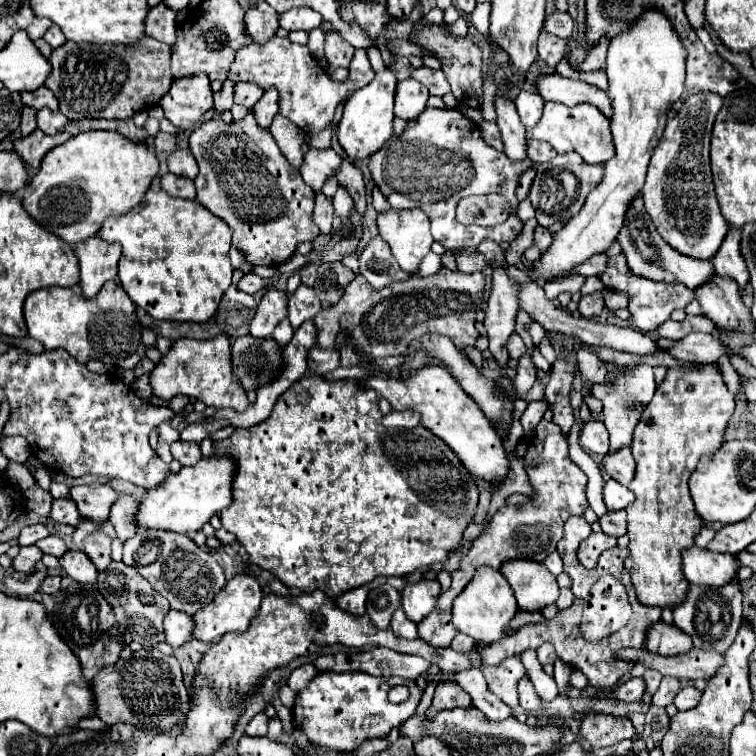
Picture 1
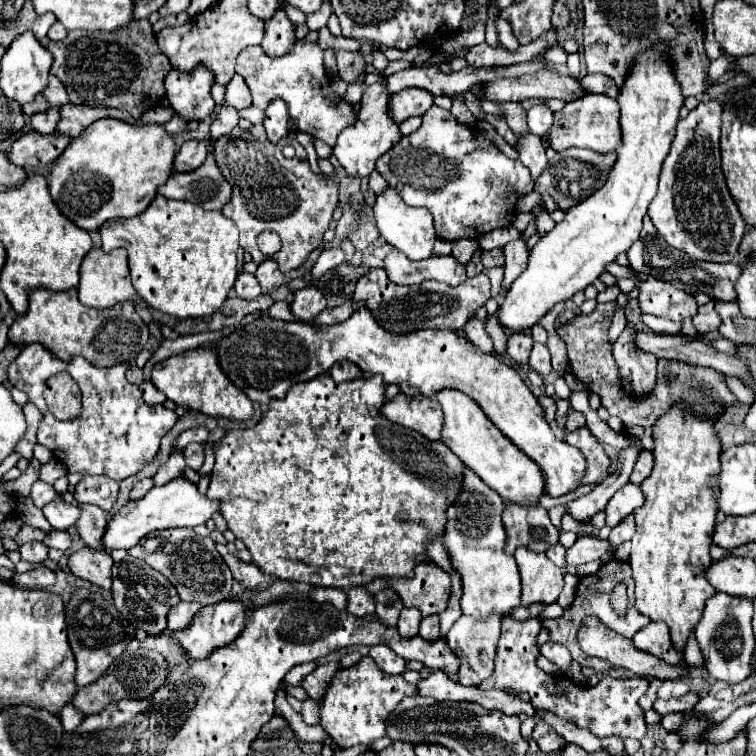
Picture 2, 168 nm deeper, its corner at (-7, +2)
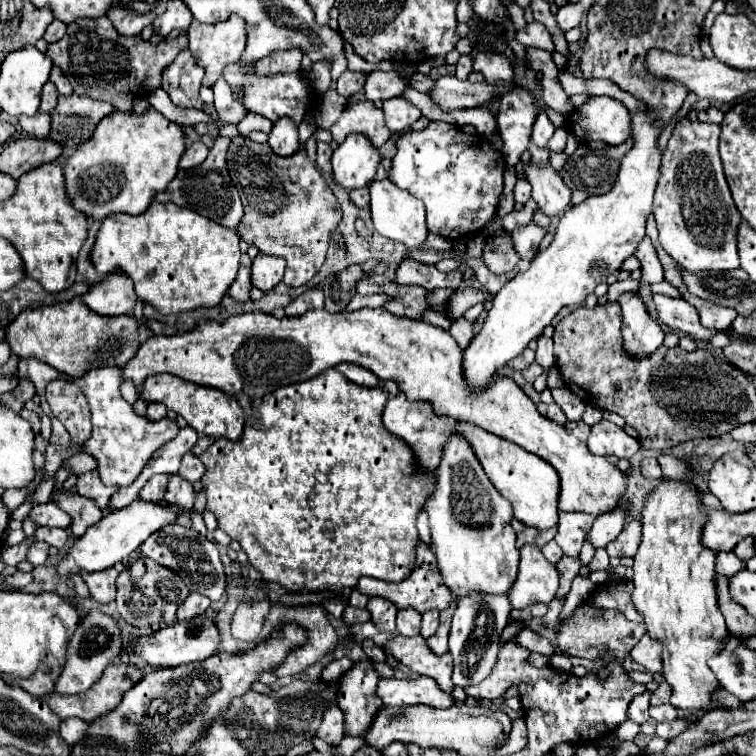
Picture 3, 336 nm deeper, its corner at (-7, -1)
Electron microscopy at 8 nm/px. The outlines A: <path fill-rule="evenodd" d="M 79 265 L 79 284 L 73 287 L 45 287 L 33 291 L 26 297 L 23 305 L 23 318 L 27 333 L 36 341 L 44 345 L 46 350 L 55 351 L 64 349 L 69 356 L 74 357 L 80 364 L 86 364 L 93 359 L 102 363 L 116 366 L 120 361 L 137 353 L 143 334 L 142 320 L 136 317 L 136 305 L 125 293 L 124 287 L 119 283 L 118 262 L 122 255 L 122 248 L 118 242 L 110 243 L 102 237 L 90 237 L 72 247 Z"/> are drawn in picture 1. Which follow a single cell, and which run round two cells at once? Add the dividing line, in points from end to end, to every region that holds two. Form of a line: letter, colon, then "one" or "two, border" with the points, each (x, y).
A: two, border (116, 278), (108, 280), (90, 298), (87, 298), (82, 293), (80, 284)

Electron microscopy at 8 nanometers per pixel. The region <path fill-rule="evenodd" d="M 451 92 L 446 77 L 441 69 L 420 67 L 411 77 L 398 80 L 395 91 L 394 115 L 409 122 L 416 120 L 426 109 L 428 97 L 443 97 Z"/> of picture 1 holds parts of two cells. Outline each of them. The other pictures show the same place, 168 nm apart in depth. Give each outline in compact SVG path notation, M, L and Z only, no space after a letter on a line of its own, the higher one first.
M420 67L413 71L412 76L420 81L429 89L430 96L443 97L446 93L451 92L446 77L441 69L429 69L429 67Z
M414 76L398 80L395 91L394 115L409 122L416 120L420 113L426 109L429 89L421 85Z

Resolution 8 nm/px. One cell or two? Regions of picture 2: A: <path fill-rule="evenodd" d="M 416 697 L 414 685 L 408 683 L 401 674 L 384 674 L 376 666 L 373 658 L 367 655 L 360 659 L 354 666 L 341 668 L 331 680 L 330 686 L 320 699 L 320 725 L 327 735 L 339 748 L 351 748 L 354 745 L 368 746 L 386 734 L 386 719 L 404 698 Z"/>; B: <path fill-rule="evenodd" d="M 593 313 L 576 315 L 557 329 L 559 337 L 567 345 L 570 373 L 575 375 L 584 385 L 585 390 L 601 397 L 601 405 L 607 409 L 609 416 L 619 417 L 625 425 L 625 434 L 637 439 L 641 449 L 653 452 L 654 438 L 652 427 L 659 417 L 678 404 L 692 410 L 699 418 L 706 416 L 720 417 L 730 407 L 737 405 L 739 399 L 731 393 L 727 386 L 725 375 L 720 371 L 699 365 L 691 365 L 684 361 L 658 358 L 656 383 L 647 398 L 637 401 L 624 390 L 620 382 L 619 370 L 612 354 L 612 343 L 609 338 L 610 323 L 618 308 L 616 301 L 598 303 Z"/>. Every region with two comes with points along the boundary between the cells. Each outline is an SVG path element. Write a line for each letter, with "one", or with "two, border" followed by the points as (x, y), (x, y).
A: one
B: one

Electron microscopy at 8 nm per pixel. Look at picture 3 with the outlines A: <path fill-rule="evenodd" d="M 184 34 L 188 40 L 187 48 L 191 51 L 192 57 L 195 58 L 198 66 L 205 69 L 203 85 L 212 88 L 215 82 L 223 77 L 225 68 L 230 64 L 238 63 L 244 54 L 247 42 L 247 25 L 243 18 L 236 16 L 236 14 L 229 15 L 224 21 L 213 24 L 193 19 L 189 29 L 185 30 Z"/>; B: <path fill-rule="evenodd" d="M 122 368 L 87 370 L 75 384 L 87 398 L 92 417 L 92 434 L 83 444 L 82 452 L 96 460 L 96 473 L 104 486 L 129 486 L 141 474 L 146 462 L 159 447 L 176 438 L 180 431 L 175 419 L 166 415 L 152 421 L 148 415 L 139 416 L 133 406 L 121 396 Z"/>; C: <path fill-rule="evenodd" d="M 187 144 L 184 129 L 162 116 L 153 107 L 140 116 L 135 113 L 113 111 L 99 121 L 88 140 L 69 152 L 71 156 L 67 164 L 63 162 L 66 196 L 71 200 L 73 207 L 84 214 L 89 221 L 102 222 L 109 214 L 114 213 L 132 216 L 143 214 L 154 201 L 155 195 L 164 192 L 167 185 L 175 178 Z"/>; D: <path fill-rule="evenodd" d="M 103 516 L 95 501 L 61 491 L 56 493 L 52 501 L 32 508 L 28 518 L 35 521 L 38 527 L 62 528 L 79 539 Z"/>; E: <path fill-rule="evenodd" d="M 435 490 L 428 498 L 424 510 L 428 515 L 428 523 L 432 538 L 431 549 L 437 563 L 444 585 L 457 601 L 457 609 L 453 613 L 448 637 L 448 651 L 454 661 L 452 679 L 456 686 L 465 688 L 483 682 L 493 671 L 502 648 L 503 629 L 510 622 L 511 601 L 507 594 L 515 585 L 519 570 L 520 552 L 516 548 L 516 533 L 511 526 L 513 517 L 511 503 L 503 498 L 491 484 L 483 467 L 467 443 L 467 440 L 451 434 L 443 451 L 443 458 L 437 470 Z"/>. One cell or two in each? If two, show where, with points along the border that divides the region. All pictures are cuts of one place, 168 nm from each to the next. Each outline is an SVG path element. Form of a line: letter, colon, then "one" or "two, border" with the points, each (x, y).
A: one
B: one
C: one
D: two, border (53, 500), (70, 518), (71, 523), (68, 529)
E: two, border (506, 595), (472, 592), (455, 598)

